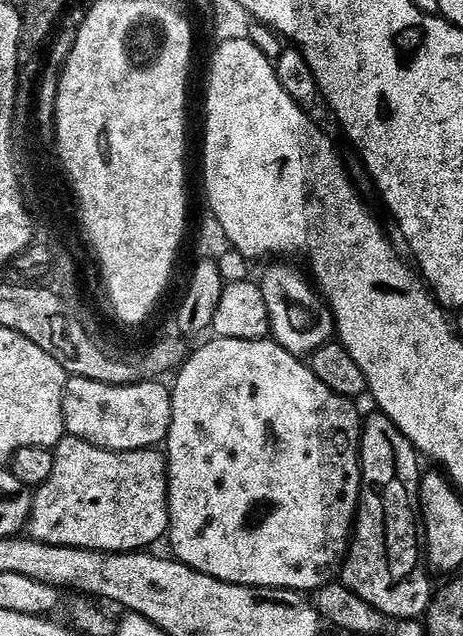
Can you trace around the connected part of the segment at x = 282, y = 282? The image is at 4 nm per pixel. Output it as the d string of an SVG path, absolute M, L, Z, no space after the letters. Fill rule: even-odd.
M272 264L265 270L264 277L259 277L258 283L262 298L266 300L266 310L270 310L271 339L290 354L308 358L333 339L336 322L327 300L305 273L304 276L288 264Z

